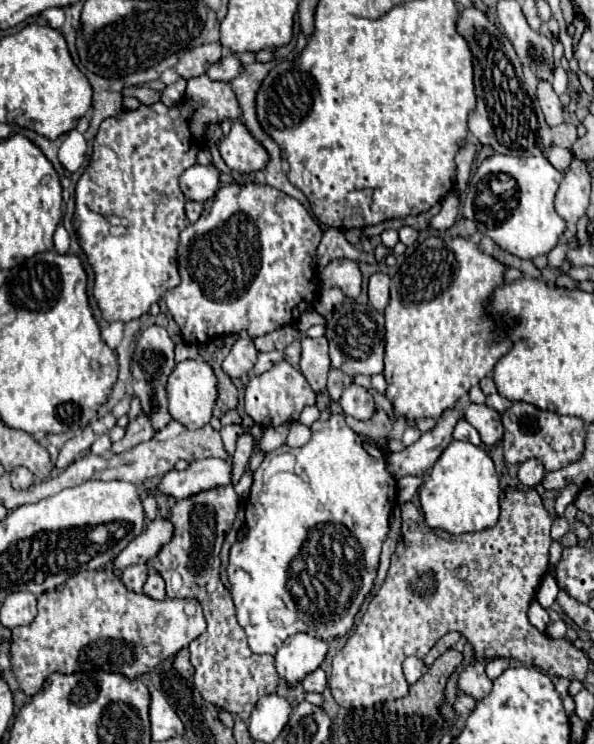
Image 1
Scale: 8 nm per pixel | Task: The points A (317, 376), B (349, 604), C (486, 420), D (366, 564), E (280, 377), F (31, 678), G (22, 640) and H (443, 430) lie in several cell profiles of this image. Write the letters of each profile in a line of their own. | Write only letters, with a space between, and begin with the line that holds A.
A
B D
C
E
F G
H

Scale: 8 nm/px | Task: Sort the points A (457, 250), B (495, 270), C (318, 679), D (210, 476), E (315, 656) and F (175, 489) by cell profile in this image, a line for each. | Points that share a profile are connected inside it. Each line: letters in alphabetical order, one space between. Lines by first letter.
A B
C
D F
E

